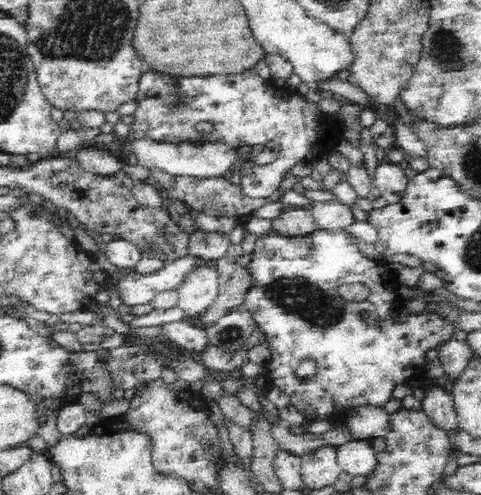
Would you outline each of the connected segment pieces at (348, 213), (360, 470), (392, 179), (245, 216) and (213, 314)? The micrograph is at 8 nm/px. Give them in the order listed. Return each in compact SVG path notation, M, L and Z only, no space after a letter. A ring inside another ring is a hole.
M316 201L310 209L320 230L344 231L356 221L351 208L337 201Z
M355 439L336 447L340 468L354 476L368 476L377 465L374 449L369 440Z
M387 159L378 164L375 182L372 183L389 204L398 203L407 190L409 180L403 172L404 165L394 164Z
M288 174L284 183L278 188L275 194L264 199L251 199L250 197L244 197L238 193L238 187L225 178L210 178L210 179L194 179L189 177L176 177L172 186L168 188L166 194L172 199L178 199L186 205L188 209L194 212L204 213L208 216L214 216L214 218L229 217L234 218L238 222L248 222L253 218L254 212L258 208L262 208L265 204L271 202L279 202L280 198L288 191L293 191L294 186L300 185L300 179L298 176L292 176Z
M220 259L216 262L219 296L197 321L201 326L215 323L221 316L237 306L244 305L249 291L254 286L254 276L247 266Z

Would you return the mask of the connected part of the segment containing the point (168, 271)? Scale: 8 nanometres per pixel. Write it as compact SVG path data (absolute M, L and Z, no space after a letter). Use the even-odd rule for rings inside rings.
M188 255L172 262L165 261L156 273L130 275L118 279L116 289L122 303L130 307L148 304L162 292L178 291L198 268L209 267L206 259Z

